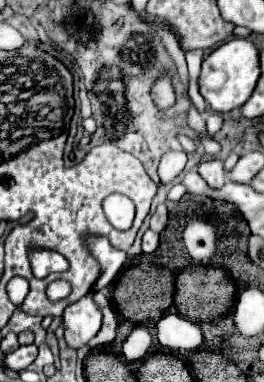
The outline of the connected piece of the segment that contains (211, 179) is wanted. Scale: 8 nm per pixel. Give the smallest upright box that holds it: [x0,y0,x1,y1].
[199,159,225,189]

